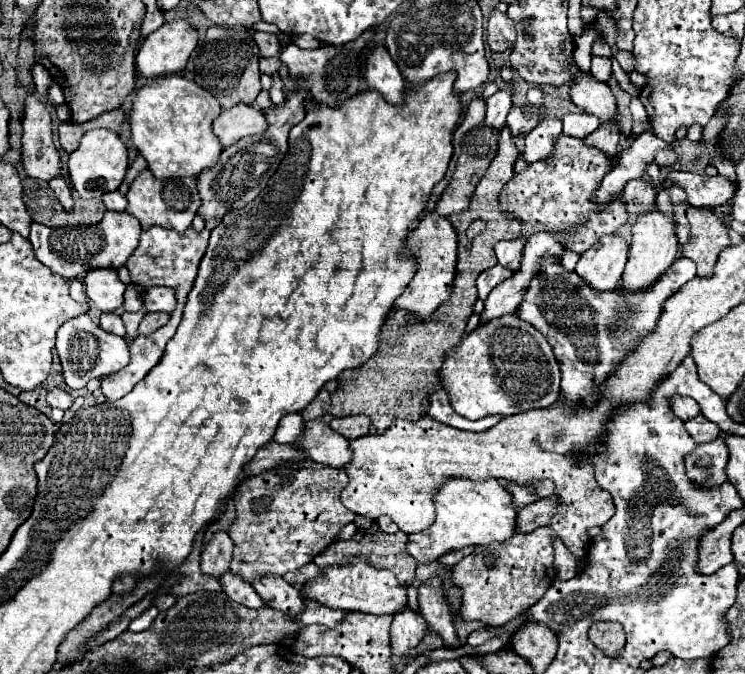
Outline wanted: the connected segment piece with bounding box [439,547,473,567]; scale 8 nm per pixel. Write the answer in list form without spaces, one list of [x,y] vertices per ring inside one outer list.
[[[463,547],[463,549],[457,549],[457,551],[449,551],[449,553],[445,553],[443,557],[439,557],[439,561],[441,561],[443,565],[453,567],[453,565],[457,565],[463,557],[467,557],[471,551],[473,551],[473,547]]]

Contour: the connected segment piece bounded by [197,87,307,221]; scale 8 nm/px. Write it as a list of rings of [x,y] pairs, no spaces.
[[[297,87],[297,89],[299,89],[299,93],[289,95],[283,107],[275,107],[271,111],[265,111],[265,117],[269,121],[269,129],[265,133],[243,137],[241,141],[223,149],[217,165],[197,177],[197,189],[201,195],[201,207],[197,211],[197,215],[201,219],[205,219],[205,221],[223,219],[229,211],[241,209],[243,205],[253,201],[265,189],[267,181],[277,171],[277,167],[287,151],[287,137],[289,137],[291,127],[297,125],[305,117],[303,97],[307,93],[301,87]]]

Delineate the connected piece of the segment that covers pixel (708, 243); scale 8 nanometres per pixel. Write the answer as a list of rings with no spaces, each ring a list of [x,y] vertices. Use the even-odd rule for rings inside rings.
[[[689,207],[687,219],[691,225],[691,235],[681,255],[697,263],[697,275],[711,277],[717,255],[721,249],[729,247],[729,235],[725,223],[705,207]]]

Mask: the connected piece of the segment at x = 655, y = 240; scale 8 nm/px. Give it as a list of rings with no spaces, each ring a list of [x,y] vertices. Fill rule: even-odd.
[[[649,211],[649,213],[637,217],[637,221],[633,225],[629,259],[627,259],[623,277],[621,277],[621,291],[623,293],[641,293],[641,291],[649,289],[675,263],[677,257],[679,257],[679,245],[677,245],[673,221],[665,215],[661,215],[659,211]]]

